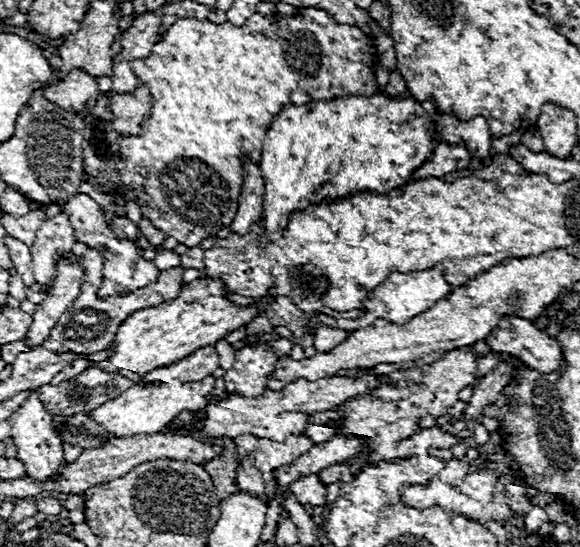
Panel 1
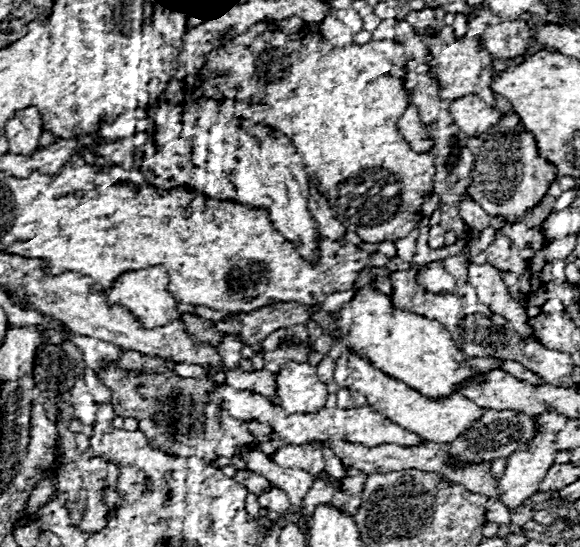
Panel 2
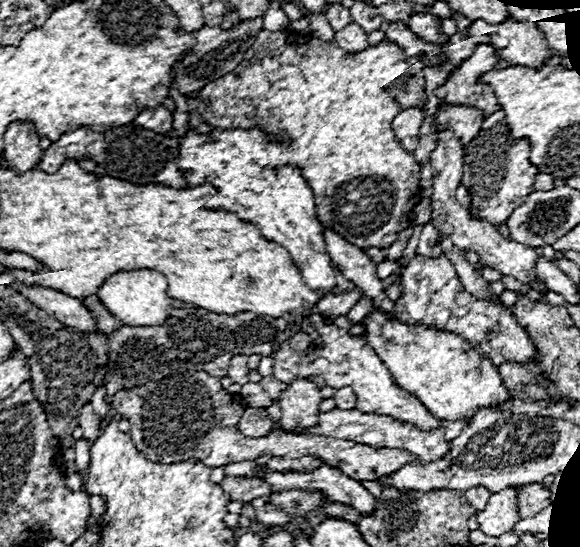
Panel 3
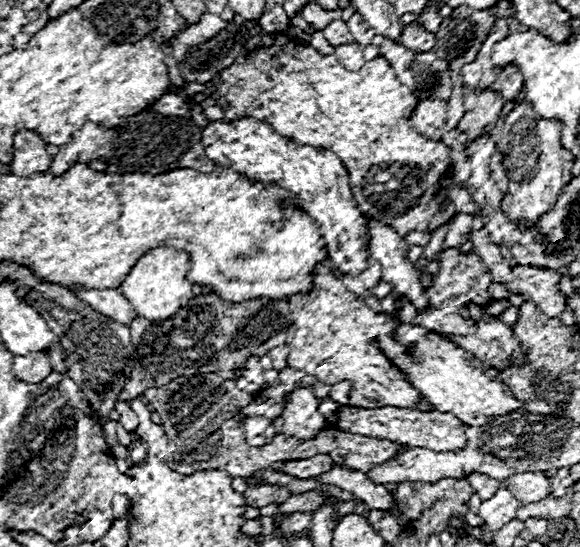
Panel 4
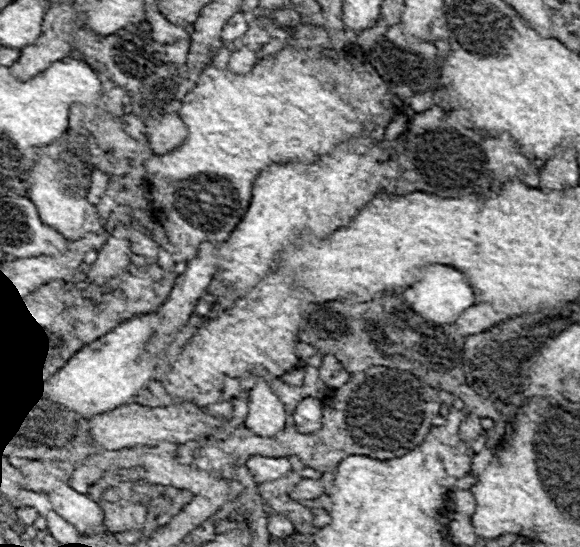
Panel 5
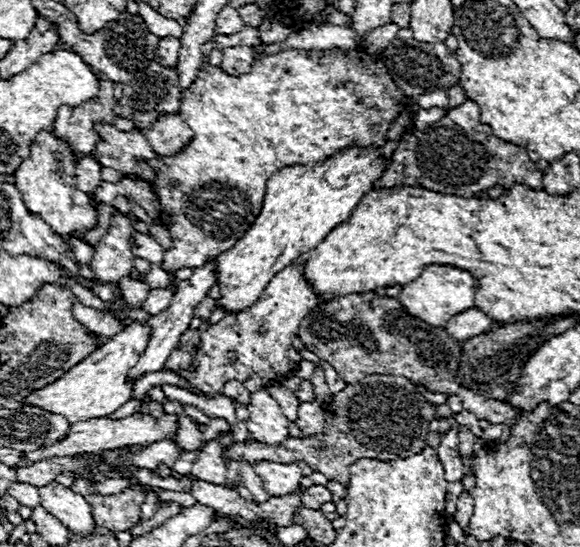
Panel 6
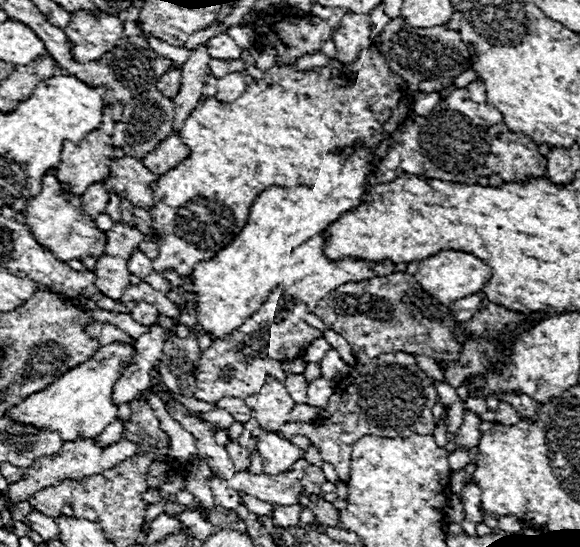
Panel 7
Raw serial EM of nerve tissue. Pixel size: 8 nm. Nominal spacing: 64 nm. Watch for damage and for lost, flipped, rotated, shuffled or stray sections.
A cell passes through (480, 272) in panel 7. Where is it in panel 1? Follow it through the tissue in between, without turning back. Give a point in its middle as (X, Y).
(406, 294)

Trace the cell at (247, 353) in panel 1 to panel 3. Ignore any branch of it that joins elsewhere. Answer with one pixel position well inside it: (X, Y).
(299, 400)

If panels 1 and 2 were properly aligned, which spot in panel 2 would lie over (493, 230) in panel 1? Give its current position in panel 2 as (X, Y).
(62, 230)

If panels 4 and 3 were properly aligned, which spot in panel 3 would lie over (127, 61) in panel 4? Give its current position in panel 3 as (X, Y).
(124, 66)

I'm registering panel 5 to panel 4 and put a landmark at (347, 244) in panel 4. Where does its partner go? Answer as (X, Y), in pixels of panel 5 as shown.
(248, 257)

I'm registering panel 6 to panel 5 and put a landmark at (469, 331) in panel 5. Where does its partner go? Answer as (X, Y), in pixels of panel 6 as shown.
(469, 333)

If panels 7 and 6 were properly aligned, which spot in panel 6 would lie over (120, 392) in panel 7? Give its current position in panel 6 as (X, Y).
(126, 380)

